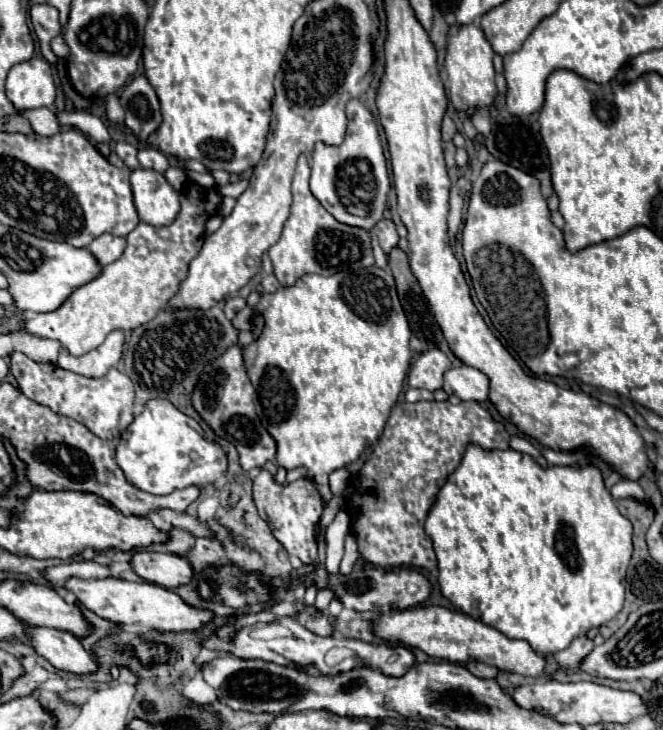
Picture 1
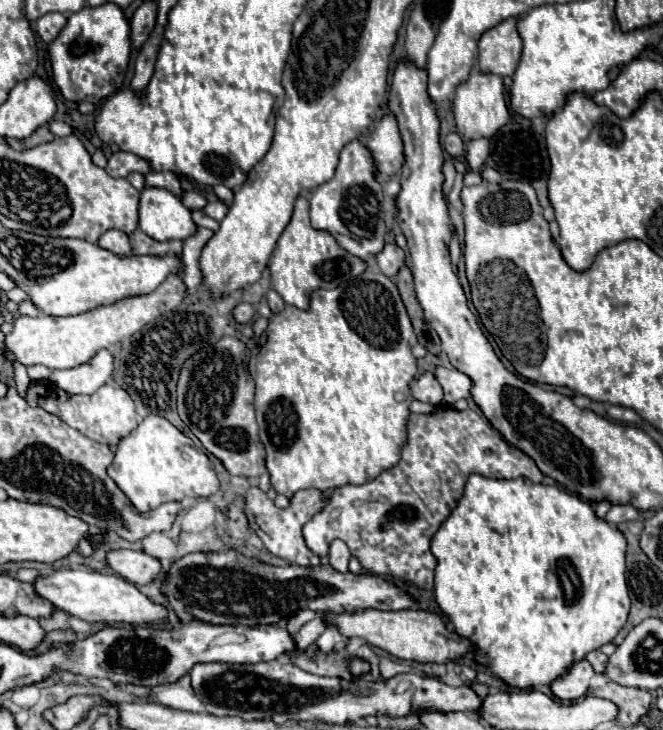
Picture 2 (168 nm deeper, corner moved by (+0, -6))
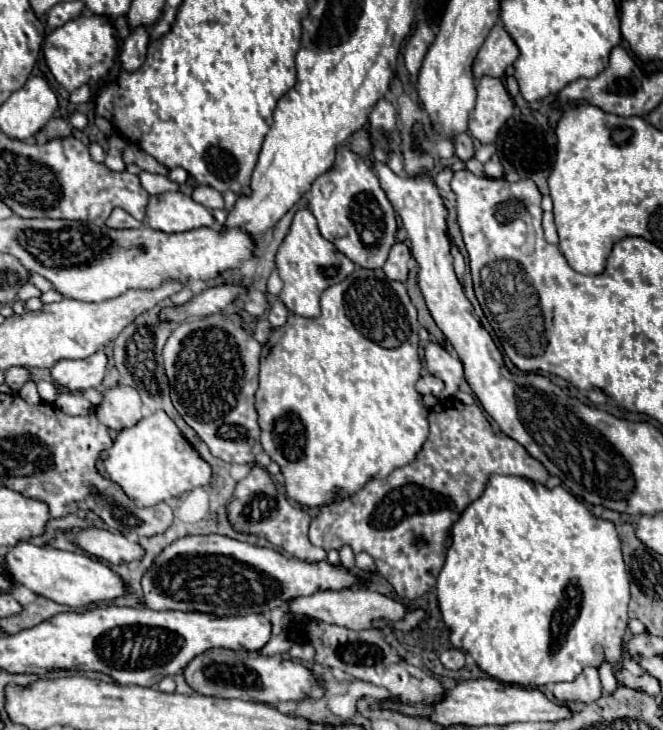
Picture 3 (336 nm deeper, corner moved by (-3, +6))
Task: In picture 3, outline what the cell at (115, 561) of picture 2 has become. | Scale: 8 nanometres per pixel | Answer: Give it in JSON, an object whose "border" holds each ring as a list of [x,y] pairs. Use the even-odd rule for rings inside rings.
{"border":[[[89,528],[89,530],[73,530],[71,532],[77,546],[81,546],[85,552],[105,560],[111,566],[123,564],[123,562],[139,562],[145,556],[145,550],[137,542],[129,542],[119,532]]]}

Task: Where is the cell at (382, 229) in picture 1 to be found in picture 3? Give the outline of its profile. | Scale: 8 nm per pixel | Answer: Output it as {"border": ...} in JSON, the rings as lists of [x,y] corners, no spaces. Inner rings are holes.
{"border":[[[395,242],[391,252],[389,252],[389,258],[383,266],[385,274],[391,278],[391,280],[399,280],[399,282],[405,282],[407,280],[407,262],[411,258],[411,252],[407,248],[405,242]]]}

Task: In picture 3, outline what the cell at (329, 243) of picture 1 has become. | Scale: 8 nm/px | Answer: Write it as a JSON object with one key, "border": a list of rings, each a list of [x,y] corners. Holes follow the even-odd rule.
{"border":[[[299,208],[295,212],[289,232],[277,250],[275,266],[277,266],[277,272],[283,280],[283,290],[281,290],[279,298],[289,308],[289,312],[299,314],[299,316],[307,316],[307,318],[319,316],[321,292],[325,288],[329,288],[331,284],[343,282],[355,270],[355,264],[343,252],[339,252],[329,240],[325,240],[321,236],[315,216],[309,208]]]}

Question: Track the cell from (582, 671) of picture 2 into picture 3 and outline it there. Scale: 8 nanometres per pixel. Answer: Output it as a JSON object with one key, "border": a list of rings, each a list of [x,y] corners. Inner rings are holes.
{"border":[[[589,666],[575,680],[553,684],[553,696],[559,702],[571,702],[571,700],[591,702],[591,700],[597,700],[601,696],[601,682],[599,682],[597,668]]]}

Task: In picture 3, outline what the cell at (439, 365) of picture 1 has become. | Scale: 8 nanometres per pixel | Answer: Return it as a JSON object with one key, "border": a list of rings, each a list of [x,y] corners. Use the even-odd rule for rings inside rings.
{"border":[[[425,374],[425,376],[421,376],[419,382],[417,382],[417,390],[419,390],[421,394],[433,394],[433,396],[439,396],[441,390],[443,390],[443,386],[445,386],[443,380],[435,378],[433,374]]]}

